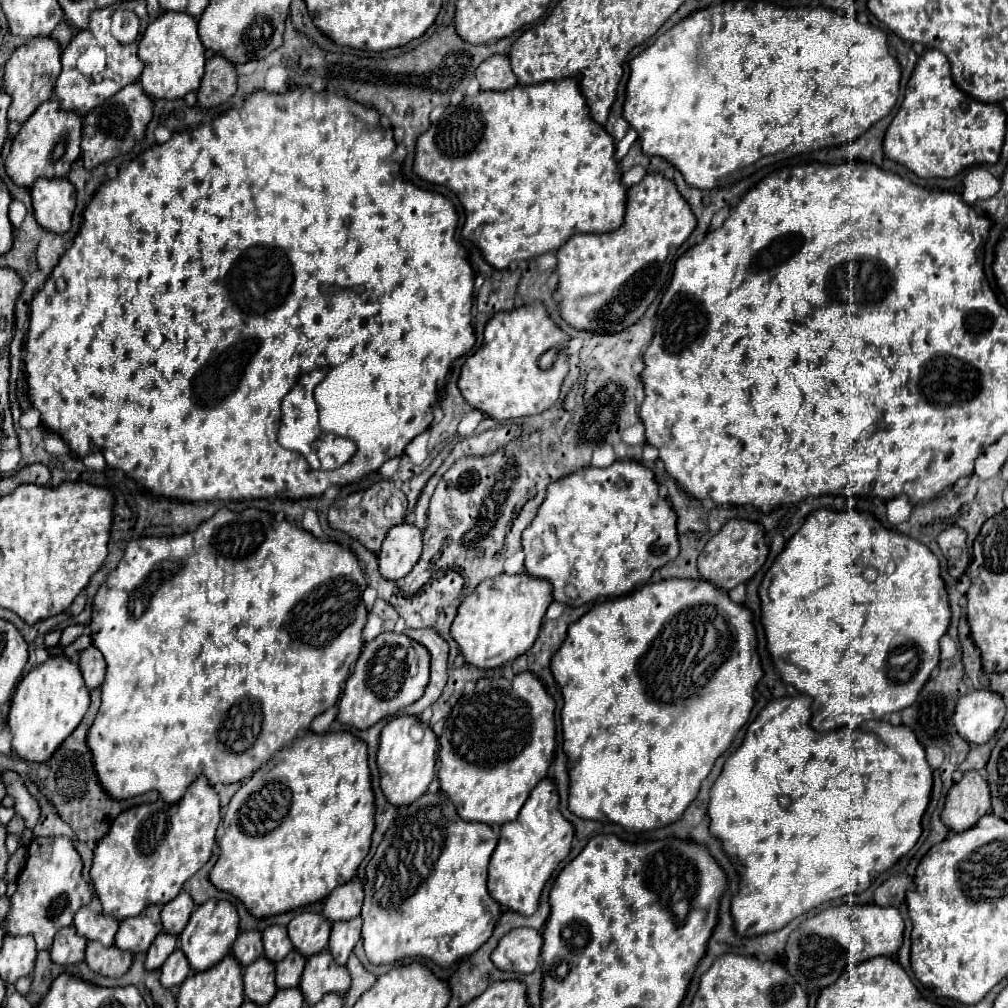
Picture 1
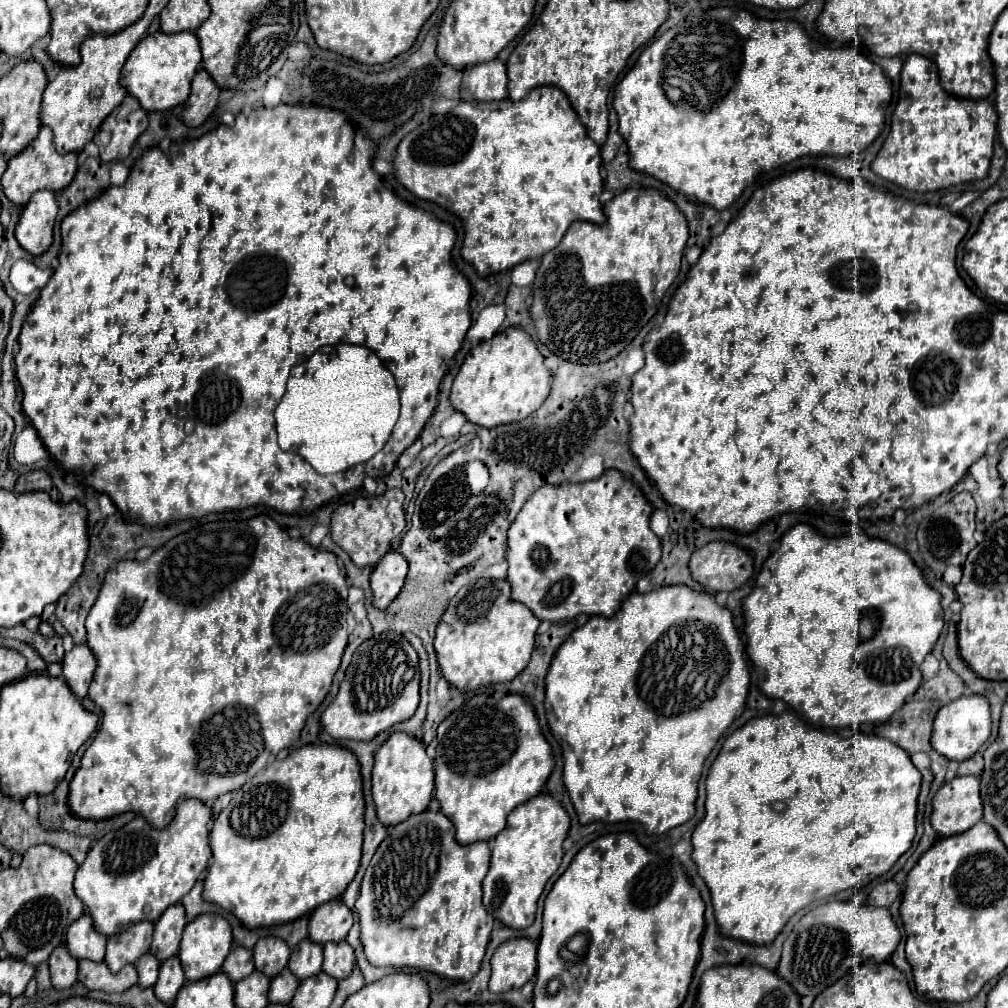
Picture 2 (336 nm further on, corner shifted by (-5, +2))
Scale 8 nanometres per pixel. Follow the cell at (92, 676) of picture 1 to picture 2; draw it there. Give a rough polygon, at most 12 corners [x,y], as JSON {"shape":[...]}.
{"shape":[[88,645],[62,659],[62,679],[84,699],[96,669]]}

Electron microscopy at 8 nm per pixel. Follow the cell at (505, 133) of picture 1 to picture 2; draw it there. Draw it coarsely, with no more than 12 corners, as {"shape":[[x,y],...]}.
{"shape":[[568,97],[460,101],[394,175],[464,223],[480,277],[600,223]]}

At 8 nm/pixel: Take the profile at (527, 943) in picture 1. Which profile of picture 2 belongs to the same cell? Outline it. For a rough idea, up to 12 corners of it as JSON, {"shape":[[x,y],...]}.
{"shape":[[510,939],[490,963],[492,993],[520,989],[536,973],[536,943]]}

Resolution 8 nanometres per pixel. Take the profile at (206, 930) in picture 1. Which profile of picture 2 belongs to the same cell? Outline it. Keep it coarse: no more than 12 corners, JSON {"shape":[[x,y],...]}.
{"shape":[[216,913],[186,925],[178,951],[186,979],[218,973],[232,947]]}

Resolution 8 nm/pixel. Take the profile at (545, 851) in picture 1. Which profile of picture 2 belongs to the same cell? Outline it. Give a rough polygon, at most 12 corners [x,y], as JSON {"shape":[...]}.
{"shape":[[552,795],[518,805],[492,845],[484,907],[526,929],[570,819]]}

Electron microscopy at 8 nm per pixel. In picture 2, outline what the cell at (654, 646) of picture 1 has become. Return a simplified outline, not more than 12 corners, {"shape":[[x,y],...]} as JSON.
{"shape":[[668,585],[556,651],[582,825],[666,833],[748,695],[732,613]]}

